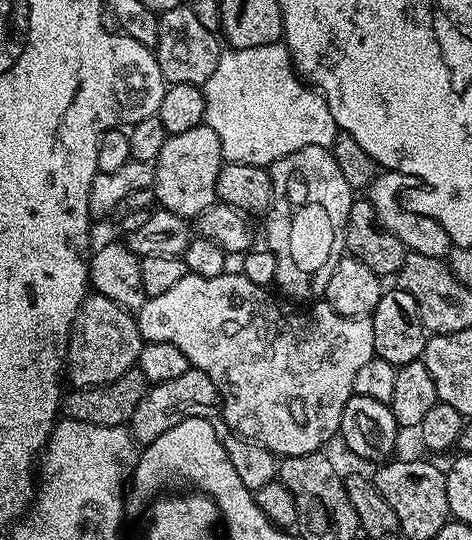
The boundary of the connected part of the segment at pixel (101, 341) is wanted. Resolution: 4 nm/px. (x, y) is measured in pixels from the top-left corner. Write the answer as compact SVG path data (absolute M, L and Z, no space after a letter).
M88 294L71 324L71 331L67 340L67 376L71 379L70 387L78 390L80 388L101 388L112 384L121 374L136 367L139 363L139 355L144 346L143 335L139 332L138 319L132 313L126 312L117 302L98 294Z

